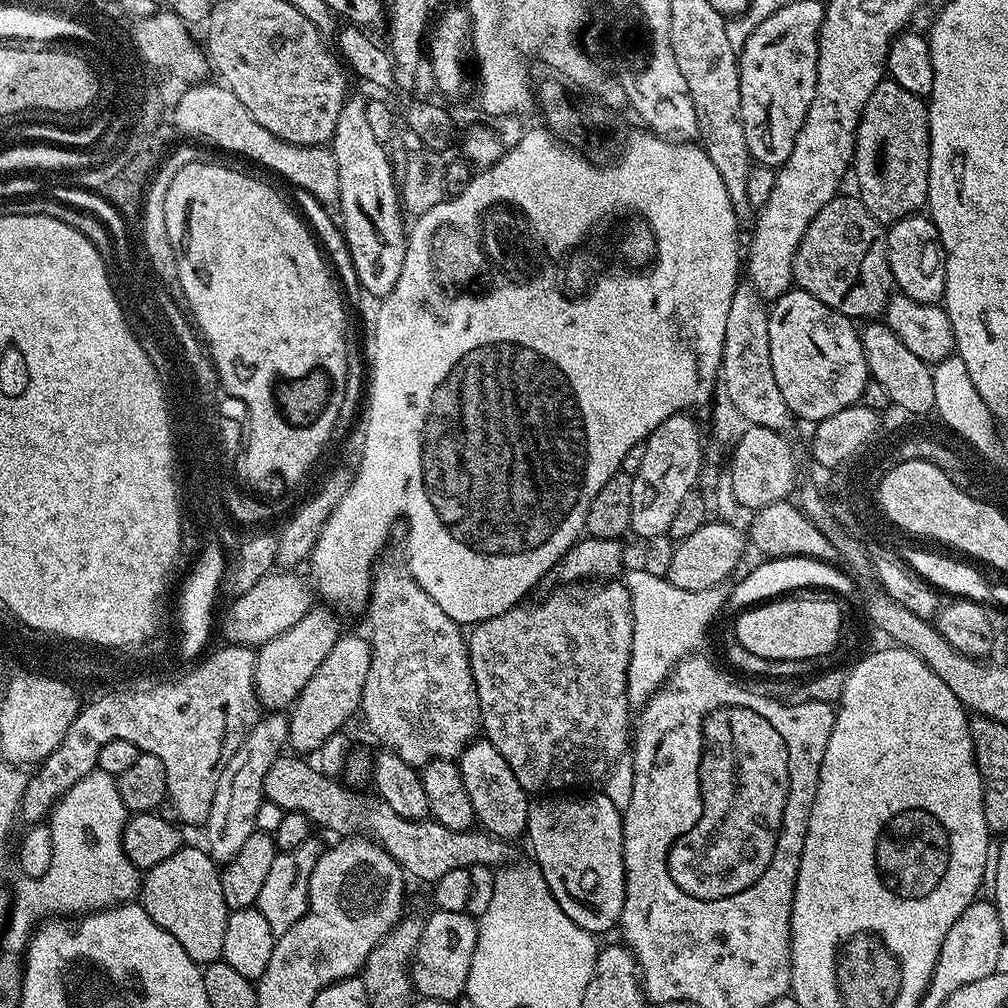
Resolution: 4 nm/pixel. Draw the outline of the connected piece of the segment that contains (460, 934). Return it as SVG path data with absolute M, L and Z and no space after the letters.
M433 911L433 916L423 921L423 932L413 951L410 965L411 982L417 997L426 1000L458 1001L465 995L470 964L475 943L478 942L477 921L468 917L467 911Z

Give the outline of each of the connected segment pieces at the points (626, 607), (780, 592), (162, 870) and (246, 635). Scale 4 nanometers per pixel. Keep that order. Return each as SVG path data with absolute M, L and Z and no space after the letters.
M577 582L567 586L556 586L556 589L554 589L545 600L536 600L533 604L528 603L529 602L521 602L517 604L516 607L506 610L506 614L498 614L498 618L490 618L481 624L471 625L470 631L467 633L466 643L468 646L468 661L470 662L470 670L472 671L474 686L478 694L478 702L480 703L480 722L483 735L495 746L498 750L498 754L502 754L502 758L506 758L510 770L514 770L514 778L518 778L518 782L529 794L544 794L549 790L572 790L575 789L572 788L575 784L588 784L584 786L595 785L592 783L594 783L595 780L596 783L603 781L608 771L616 765L617 760L621 759L630 748L630 720L628 724L628 712L630 713L630 705L628 702L628 667L630 666L630 642L634 638L634 622L632 621L630 594L622 582Z
M785 556L768 558L762 562L764 563L752 569L735 587L731 587L728 599L730 608L746 610L804 587L828 588L846 598L852 597L856 592L855 577L846 570L846 573L840 570L831 561L810 559L808 556Z
M185 846L179 848L166 862L158 862L158 866L147 869L142 876L142 887L138 893L139 903L144 905L146 914L166 930L166 934L174 934L178 943L195 964L201 966L213 964L221 959L224 954L224 943L226 942L226 922L230 909L226 906L226 898L222 898L222 882L220 881L221 869L215 860L208 855L203 847L191 848Z
M273 570L246 594L231 601L232 609L224 616L224 636L228 644L241 644L243 648L259 649L260 645L278 638L294 622L308 613L314 604L314 592L309 581L292 570Z

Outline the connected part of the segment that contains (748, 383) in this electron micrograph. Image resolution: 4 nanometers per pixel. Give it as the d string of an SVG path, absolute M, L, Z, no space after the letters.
M747 282L737 283L734 297L731 298L729 317L726 318L726 338L723 339L723 362L721 364L722 388L729 393L735 407L745 416L749 425L757 428L772 429L775 432L789 433L796 423L782 392L778 389L778 382L774 379L774 370L770 361L770 334L768 312L761 297Z

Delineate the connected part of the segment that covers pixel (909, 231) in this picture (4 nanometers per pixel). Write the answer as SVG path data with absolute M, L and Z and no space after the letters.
M915 214L904 217L887 229L888 265L892 271L893 285L914 302L940 304L946 290L944 247L932 217Z

